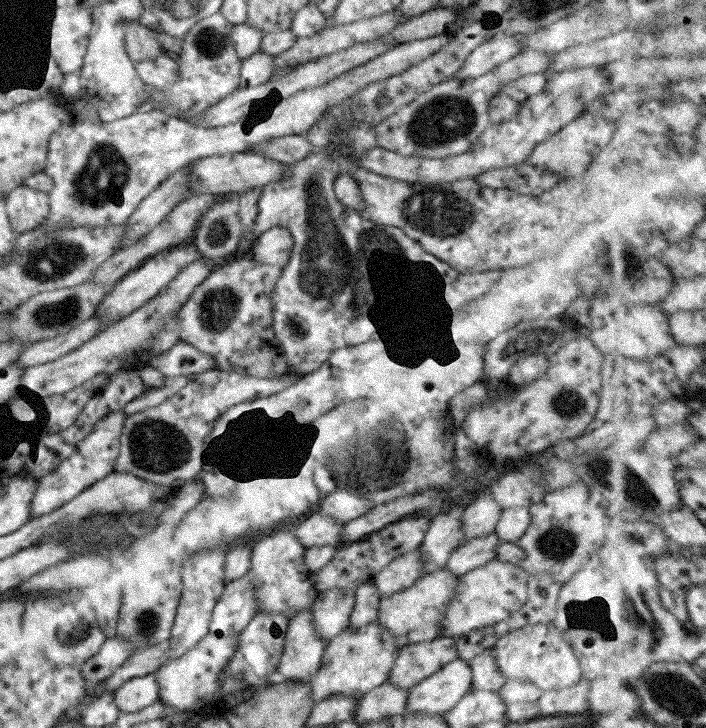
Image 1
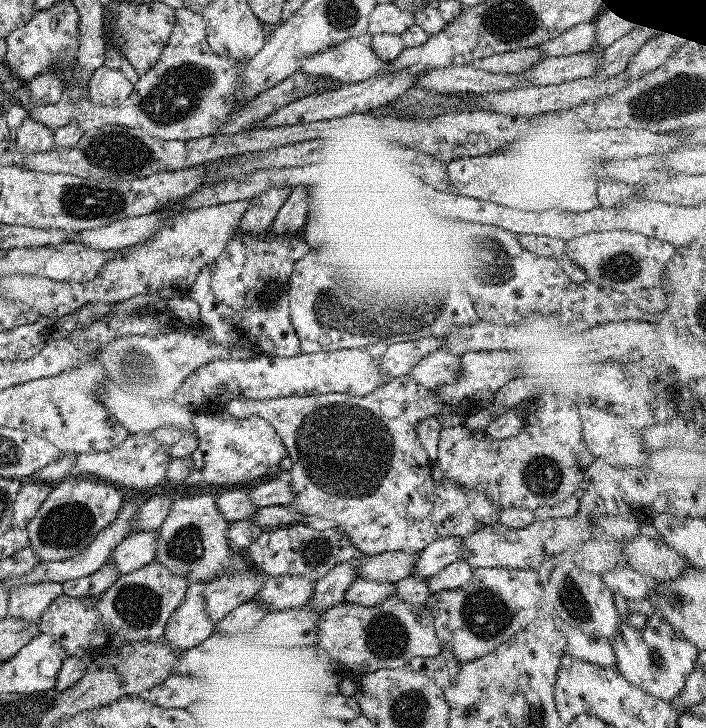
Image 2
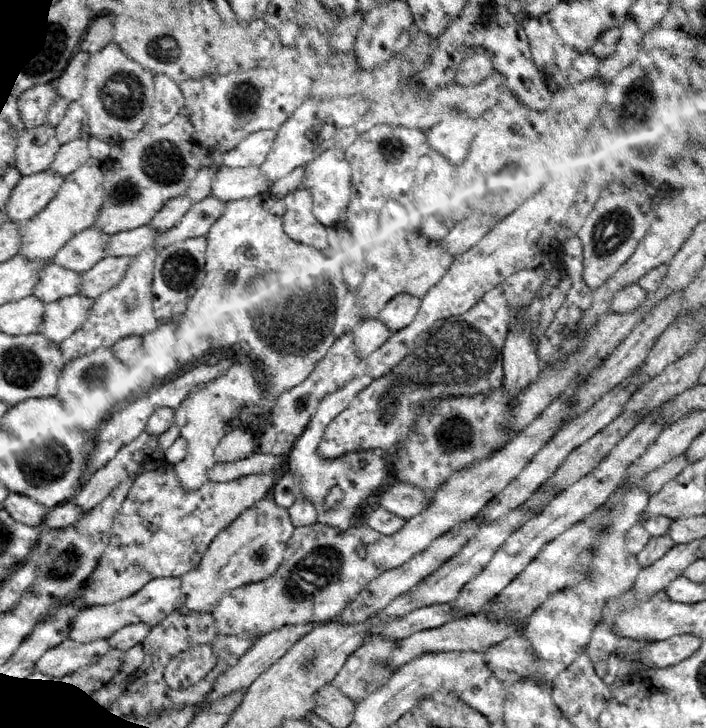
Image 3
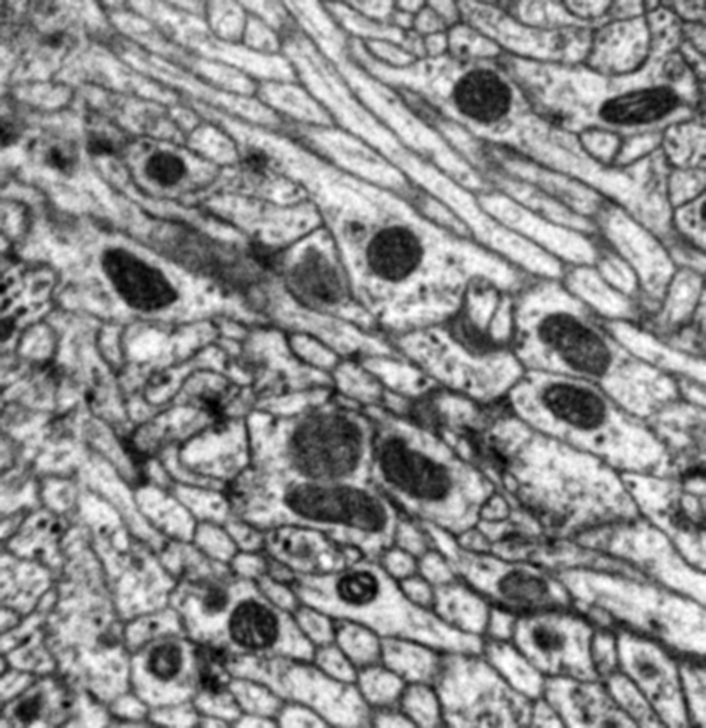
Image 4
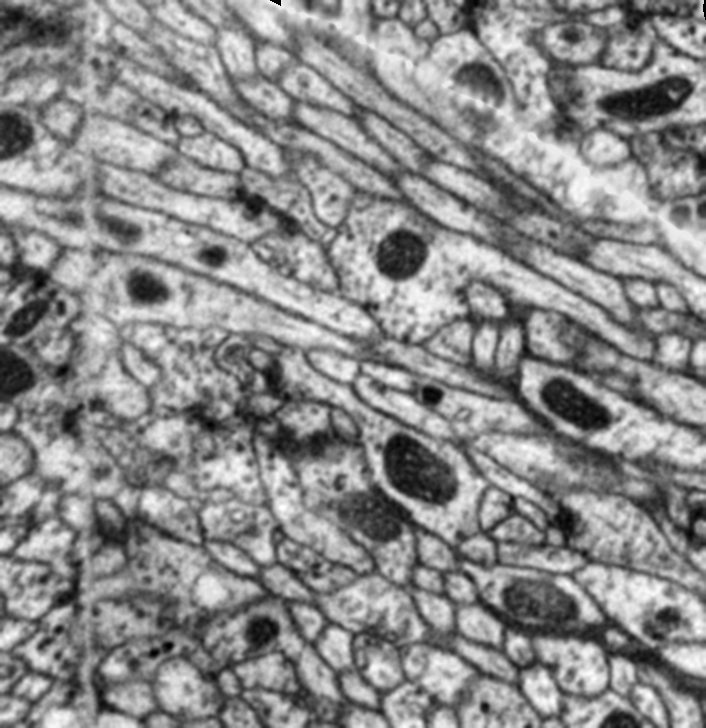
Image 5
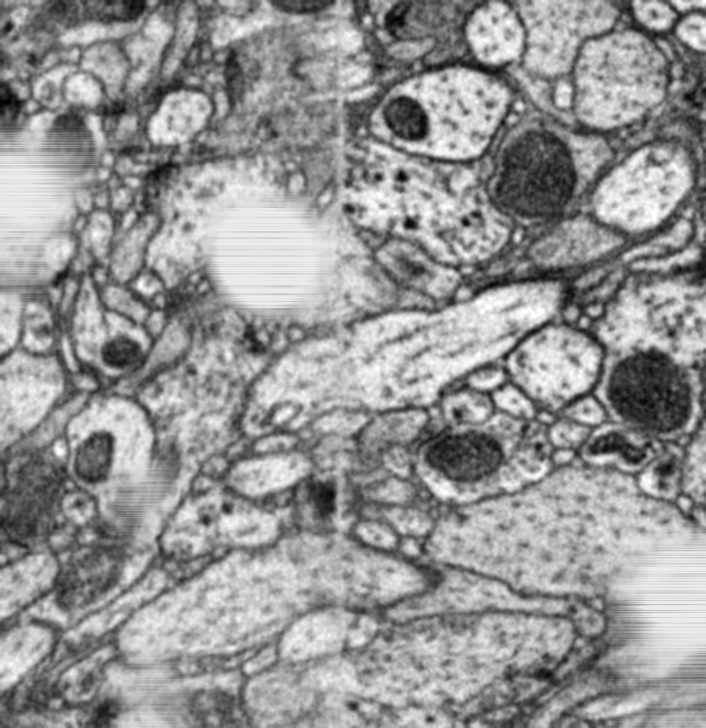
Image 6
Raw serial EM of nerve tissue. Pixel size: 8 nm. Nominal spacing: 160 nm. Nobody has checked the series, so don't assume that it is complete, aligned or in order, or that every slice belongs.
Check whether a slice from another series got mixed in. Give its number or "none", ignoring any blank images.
6

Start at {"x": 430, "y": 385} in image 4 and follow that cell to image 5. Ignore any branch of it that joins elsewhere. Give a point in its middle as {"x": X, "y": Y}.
{"x": 399, "y": 379}

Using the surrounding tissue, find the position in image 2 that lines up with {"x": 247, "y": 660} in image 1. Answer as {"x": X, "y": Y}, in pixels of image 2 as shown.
{"x": 146, "y": 593}

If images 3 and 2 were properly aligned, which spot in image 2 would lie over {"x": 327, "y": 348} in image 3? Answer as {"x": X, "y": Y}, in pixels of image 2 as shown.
{"x": 337, "y": 398}

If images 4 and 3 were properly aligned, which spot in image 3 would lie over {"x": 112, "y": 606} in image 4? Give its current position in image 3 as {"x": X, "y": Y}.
{"x": 190, "y": 64}

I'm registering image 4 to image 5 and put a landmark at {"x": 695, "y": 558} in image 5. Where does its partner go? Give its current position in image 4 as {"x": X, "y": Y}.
{"x": 688, "y": 554}

